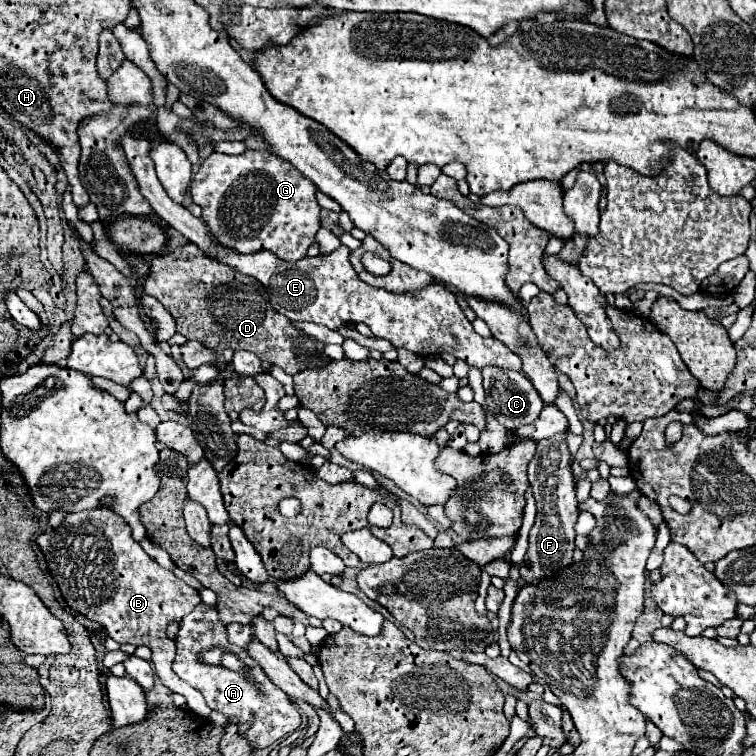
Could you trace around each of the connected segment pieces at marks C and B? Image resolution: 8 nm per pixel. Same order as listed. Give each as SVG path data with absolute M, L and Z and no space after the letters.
M485 367L483 371L483 387L485 387L485 395L487 395L487 407L489 413L507 429L519 429L523 425L533 423L543 405L543 399L539 397L539 393L535 391L535 387L531 385L531 381L523 375L523 373L515 373L515 371L503 371L503 369L495 369L495 367Z
M111 509L71 513L57 529L41 533L37 537L37 545L41 547L49 563L49 571L67 605L101 623L105 633L117 643L147 645L153 651L151 661L163 685L173 693L181 693L187 699L187 707L197 717L207 719L211 709L207 707L203 695L171 671L175 641L167 637L167 625L181 621L201 603L199 591L151 559L143 547L133 541L131 527L123 521L123 517L111 513Z

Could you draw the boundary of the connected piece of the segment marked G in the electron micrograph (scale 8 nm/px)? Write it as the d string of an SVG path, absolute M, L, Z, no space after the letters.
M247 149L241 155L223 155L213 151L201 163L201 169L197 171L191 183L193 201L203 209L203 219L223 245L233 247L239 253L255 253L267 249L281 257L283 261L303 259L311 243L315 243L315 235L321 229L321 207L317 203L315 193L317 193L315 185L307 181L291 163L279 159L269 151L253 149Z

